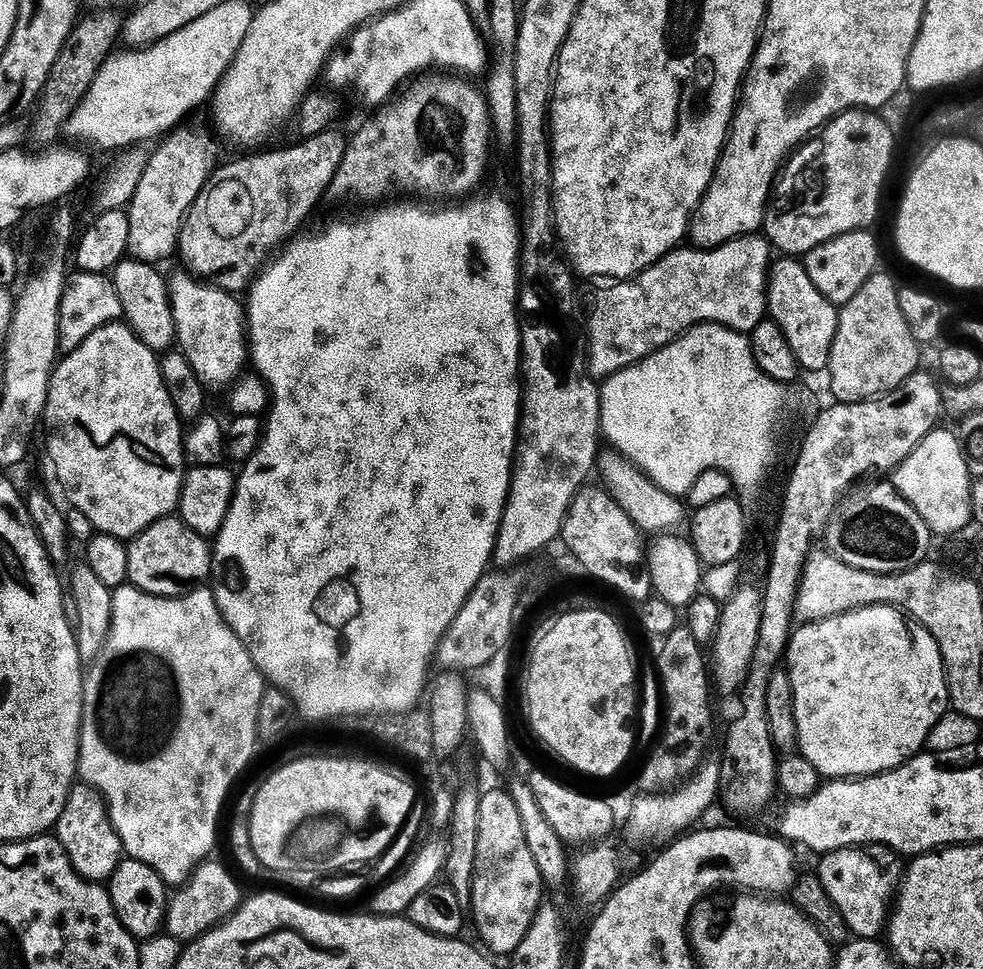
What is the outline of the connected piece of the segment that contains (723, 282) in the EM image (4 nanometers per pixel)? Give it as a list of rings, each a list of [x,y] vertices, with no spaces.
[[[763,235],[739,236],[716,248],[684,247],[673,248],[645,272],[638,273],[631,280],[609,283],[605,292],[597,294],[592,317],[588,320],[588,336],[586,335],[588,370],[597,381],[603,382],[615,372],[621,372],[647,356],[653,356],[698,324],[721,324],[736,332],[751,334],[766,319],[768,274],[774,252]]]

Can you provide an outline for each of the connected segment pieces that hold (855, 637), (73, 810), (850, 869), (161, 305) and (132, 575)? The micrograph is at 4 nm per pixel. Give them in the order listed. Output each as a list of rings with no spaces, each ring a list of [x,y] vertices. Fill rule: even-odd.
[[[885,604],[859,608],[841,616],[819,620],[816,624],[799,625],[793,631],[792,640],[788,644],[786,671],[794,690],[794,718],[798,726],[796,742],[799,755],[805,756],[814,766],[814,770],[818,770],[821,777],[824,778],[846,780],[865,776],[879,776],[882,772],[889,772],[898,766],[902,766],[913,756],[920,755],[922,749],[927,745],[930,730],[934,730],[934,726],[950,708],[948,676],[944,673],[944,659],[940,653],[938,642],[934,642],[934,638],[922,625],[909,618],[899,608],[891,608]]]
[[[77,783],[72,793],[68,795],[60,821],[54,829],[54,835],[66,850],[74,870],[83,880],[107,882],[118,870],[120,861],[125,859],[124,847],[112,825],[108,805],[95,788],[86,783]]]
[[[860,846],[825,852],[819,857],[818,875],[830,902],[838,906],[849,933],[861,940],[874,940],[885,935],[890,909],[894,904],[894,884],[884,868]]]
[[[125,258],[116,265],[111,273],[112,285],[118,290],[122,302],[123,319],[133,334],[146,345],[151,352],[163,354],[176,344],[176,327],[172,303],[168,297],[168,280],[160,273],[159,267],[144,264],[140,260]]]
[[[175,515],[154,522],[142,534],[138,534],[128,544],[130,570],[128,584],[141,588],[146,594],[162,598],[189,596],[191,592],[199,592],[204,584],[213,579],[212,566],[213,545],[205,537],[200,536],[186,522]]]

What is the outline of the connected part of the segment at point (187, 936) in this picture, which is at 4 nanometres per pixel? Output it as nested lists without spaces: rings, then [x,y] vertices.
[[[209,858],[194,870],[194,874],[179,889],[180,892],[168,901],[167,935],[181,942],[195,942],[212,928],[229,920],[240,909],[246,892],[224,864]]]

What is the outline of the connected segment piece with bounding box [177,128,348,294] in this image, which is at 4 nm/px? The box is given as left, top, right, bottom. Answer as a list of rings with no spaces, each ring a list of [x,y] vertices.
[[[331,128],[313,138],[295,143],[270,152],[244,154],[244,157],[226,166],[221,165],[213,173],[214,183],[204,188],[195,200],[180,231],[177,251],[185,262],[183,265],[193,275],[216,284],[224,292],[245,293],[269,254],[300,230],[298,228],[319,204],[326,190],[333,187],[337,171],[348,149],[348,138],[338,128]]]

